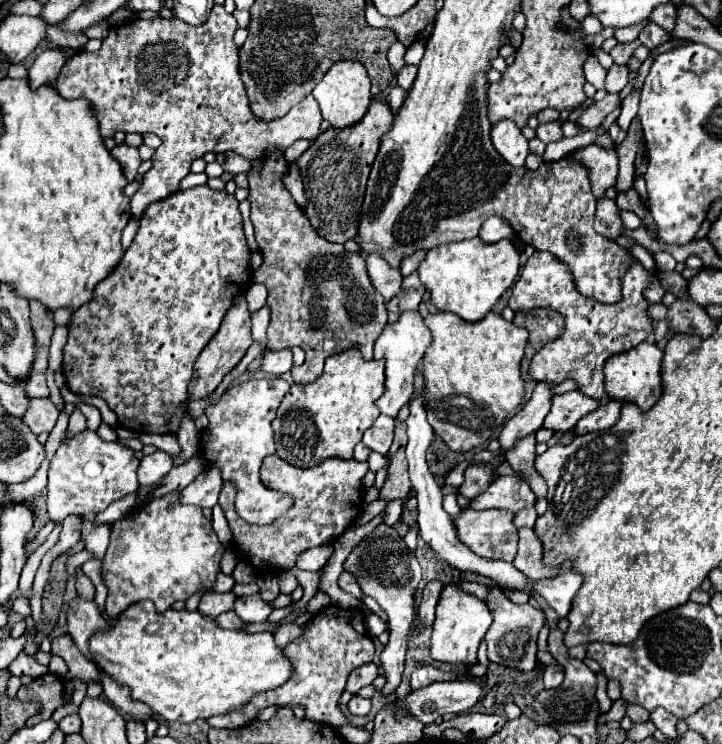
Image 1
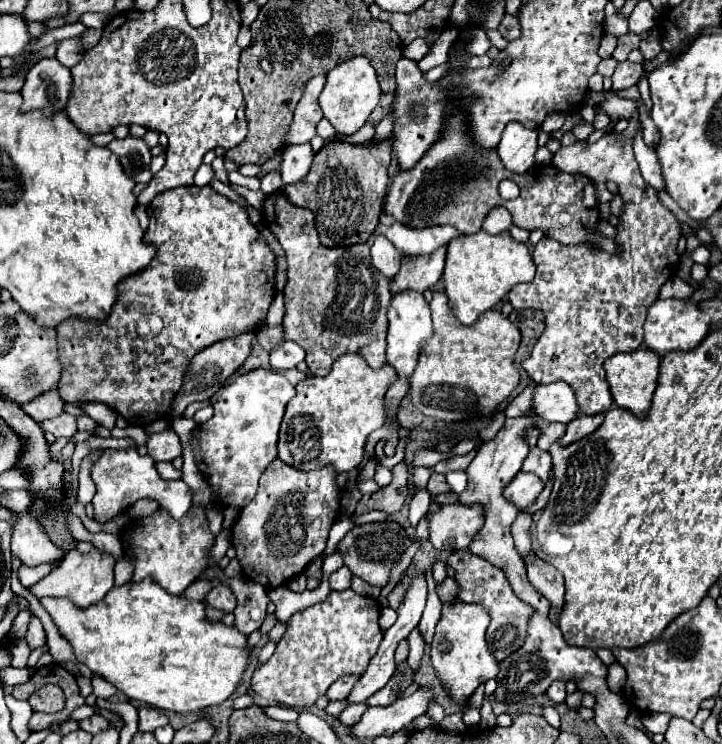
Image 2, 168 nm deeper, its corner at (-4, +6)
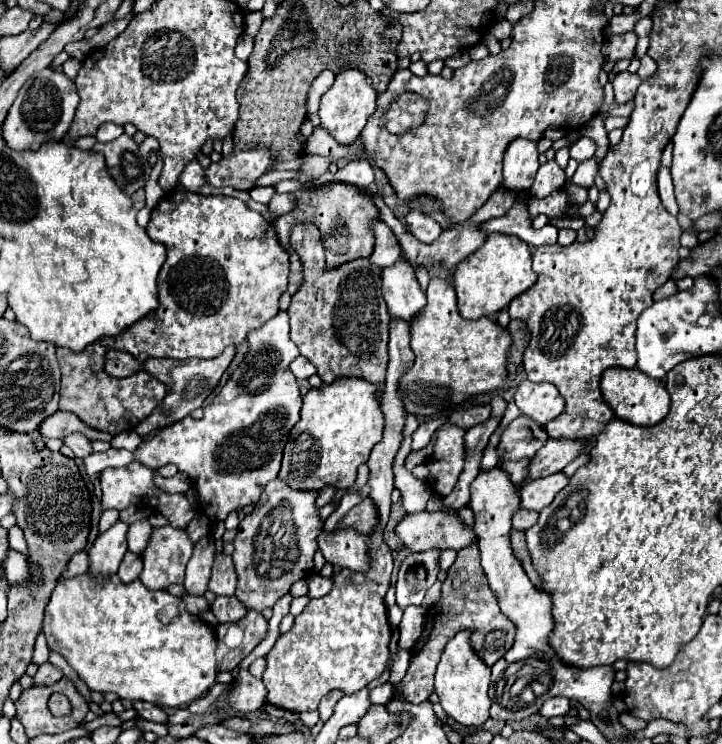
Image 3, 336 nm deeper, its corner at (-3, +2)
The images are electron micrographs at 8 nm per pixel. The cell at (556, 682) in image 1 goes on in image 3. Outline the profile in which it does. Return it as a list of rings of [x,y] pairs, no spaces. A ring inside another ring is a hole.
[[[553,697],[553,699],[547,699],[541,707],[541,715],[551,719],[551,717],[557,717],[557,715],[567,715],[567,711],[571,709],[569,701],[565,697]]]

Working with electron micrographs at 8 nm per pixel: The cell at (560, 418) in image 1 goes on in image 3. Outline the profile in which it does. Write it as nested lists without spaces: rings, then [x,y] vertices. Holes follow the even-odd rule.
[[[523,381],[517,387],[515,403],[521,409],[521,413],[533,417],[535,421],[541,421],[543,425],[553,417],[559,417],[561,411],[565,411],[563,397],[551,383]]]

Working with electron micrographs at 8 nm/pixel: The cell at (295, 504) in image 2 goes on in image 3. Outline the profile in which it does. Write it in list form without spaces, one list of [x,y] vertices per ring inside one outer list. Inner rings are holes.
[[[273,479],[265,487],[253,513],[239,523],[239,533],[233,541],[233,563],[239,575],[235,595],[247,609],[263,611],[265,607],[273,607],[295,581],[311,575],[313,555],[317,551],[315,537],[323,529],[315,499],[317,493],[297,493],[283,481]]]

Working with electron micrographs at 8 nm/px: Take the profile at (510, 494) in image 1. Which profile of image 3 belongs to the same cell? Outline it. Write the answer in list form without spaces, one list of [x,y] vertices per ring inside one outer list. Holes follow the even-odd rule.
[[[563,471],[555,473],[555,475],[549,475],[549,477],[543,477],[543,479],[535,479],[535,481],[525,483],[519,491],[521,507],[541,511],[545,505],[549,505],[555,499],[555,495],[563,487],[567,487],[567,483],[569,483],[569,475],[565,475]]]

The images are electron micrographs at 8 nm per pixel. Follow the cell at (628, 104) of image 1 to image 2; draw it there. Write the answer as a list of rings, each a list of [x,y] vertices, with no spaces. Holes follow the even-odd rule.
[[[642,127],[634,135],[634,155],[636,155],[636,161],[640,165],[640,171],[646,183],[654,189],[662,189],[662,173],[658,169],[658,157],[656,157],[656,151],[644,143]]]

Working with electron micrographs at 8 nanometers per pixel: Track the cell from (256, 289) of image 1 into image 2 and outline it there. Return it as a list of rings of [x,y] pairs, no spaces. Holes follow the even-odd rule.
[[[282,341],[270,351],[270,367],[274,371],[284,371],[296,367],[304,359],[304,349],[294,341]]]

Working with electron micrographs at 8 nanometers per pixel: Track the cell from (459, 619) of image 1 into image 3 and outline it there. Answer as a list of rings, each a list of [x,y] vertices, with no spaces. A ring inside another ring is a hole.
[[[469,631],[457,633],[445,647],[435,673],[435,693],[445,713],[463,727],[481,727],[489,719],[489,677],[491,669],[479,661],[469,645]]]

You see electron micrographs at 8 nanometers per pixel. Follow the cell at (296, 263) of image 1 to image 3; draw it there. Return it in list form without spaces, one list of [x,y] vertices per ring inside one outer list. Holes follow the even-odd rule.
[[[295,225],[291,243],[303,261],[305,275],[301,289],[293,295],[287,309],[293,343],[299,353],[317,367],[317,375],[323,383],[333,383],[339,377],[361,377],[381,385],[377,389],[377,399],[381,399],[389,335],[389,311],[381,295],[381,269],[371,265],[369,259],[355,259],[327,271],[315,225]]]

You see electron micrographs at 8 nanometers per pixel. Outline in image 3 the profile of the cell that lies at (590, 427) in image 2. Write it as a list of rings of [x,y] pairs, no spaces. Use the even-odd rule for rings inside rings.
[[[547,441],[545,449],[541,449],[541,453],[537,453],[529,463],[529,475],[525,481],[563,471],[583,451],[583,447],[585,445],[573,445],[573,441]]]

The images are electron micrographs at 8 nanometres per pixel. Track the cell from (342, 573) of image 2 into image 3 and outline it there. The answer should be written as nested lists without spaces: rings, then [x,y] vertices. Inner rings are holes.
[[[311,575],[309,579],[307,579],[307,585],[309,585],[309,597],[321,597],[321,595],[327,595],[329,591],[331,591],[331,587],[333,587],[333,583],[331,583],[331,579],[327,579],[327,577],[321,577],[321,575]]]

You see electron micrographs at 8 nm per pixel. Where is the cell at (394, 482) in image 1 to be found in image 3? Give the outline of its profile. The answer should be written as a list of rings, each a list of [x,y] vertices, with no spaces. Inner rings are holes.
[[[367,497],[359,505],[355,505],[339,523],[341,529],[355,529],[357,533],[371,533],[373,525],[377,525],[377,511],[373,501]]]

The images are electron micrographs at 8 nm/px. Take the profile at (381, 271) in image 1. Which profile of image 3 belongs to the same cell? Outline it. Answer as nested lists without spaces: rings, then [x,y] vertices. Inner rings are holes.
[[[379,219],[371,225],[371,231],[373,231],[373,237],[375,237],[375,251],[371,253],[369,261],[377,267],[393,265],[397,261],[397,257],[401,255],[401,247],[399,247],[395,233],[391,231],[389,225],[385,225]]]

